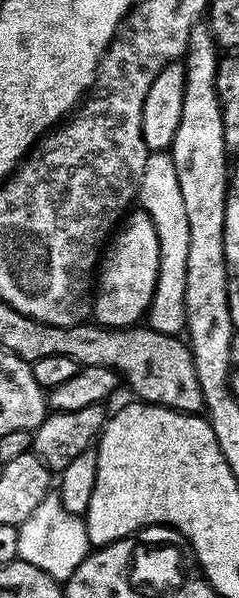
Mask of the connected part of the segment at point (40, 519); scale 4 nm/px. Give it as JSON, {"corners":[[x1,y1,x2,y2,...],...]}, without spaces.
{"corners":[[54,492,40,500,40,504,36,504,36,509,32,511,32,516,28,516,28,520,21,522,17,528,18,558,59,580,70,578,92,549,85,521,79,515,69,514]]}

